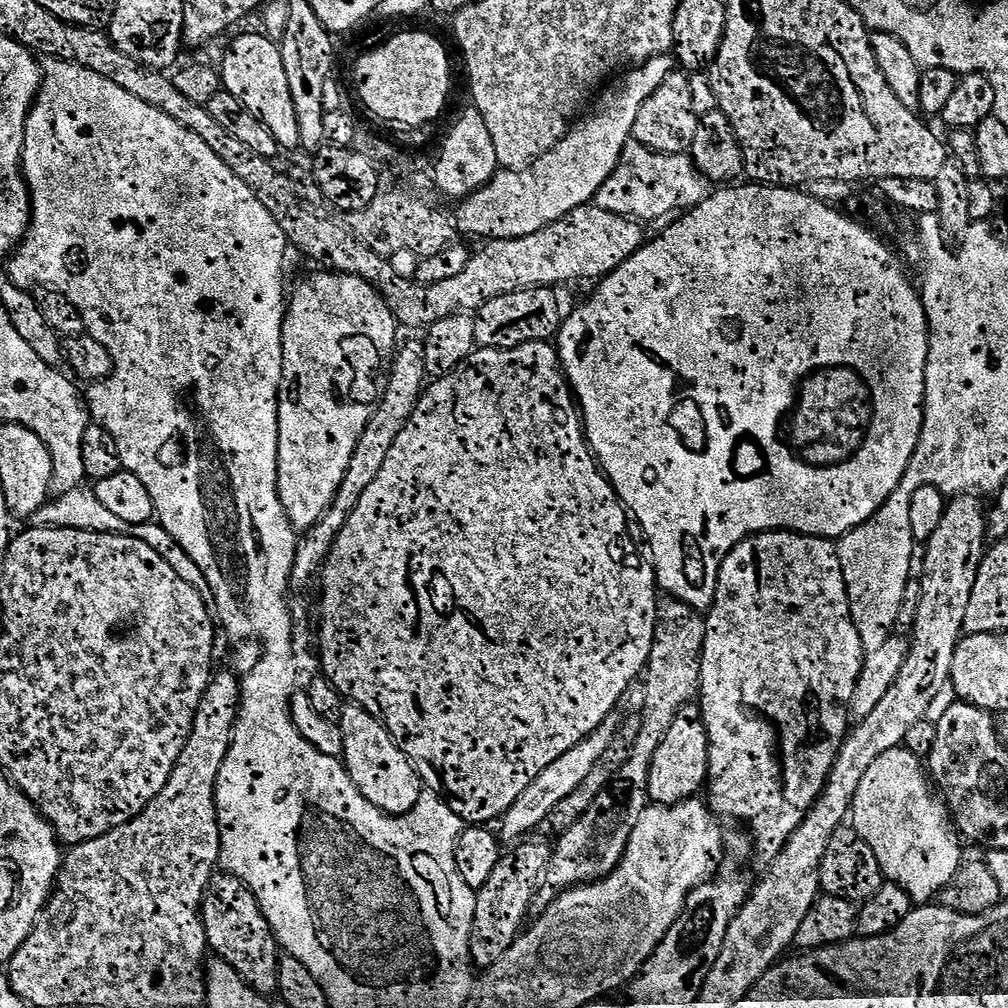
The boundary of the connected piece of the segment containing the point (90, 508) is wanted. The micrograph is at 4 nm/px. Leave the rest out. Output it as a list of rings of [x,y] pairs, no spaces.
[[[81,486],[66,494],[49,499],[48,503],[40,507],[30,520],[37,528],[74,528],[87,532],[116,532],[119,536],[138,538],[138,542],[146,542],[146,546],[150,546],[150,550],[154,550],[154,554],[162,554],[162,558],[166,558],[166,563],[170,565],[170,570],[174,570],[174,574],[178,574],[178,578],[182,578],[182,582],[190,582],[190,586],[194,586],[194,590],[198,590],[204,604],[215,605],[214,590],[210,590],[210,582],[206,582],[206,574],[202,574],[202,570],[198,570],[198,562],[194,562],[194,558],[190,558],[190,554],[186,554],[186,550],[182,550],[182,546],[178,546],[178,542],[174,542],[172,535],[160,523],[122,522],[122,518],[117,518],[111,510],[106,510],[106,506],[102,506],[102,502],[98,502],[95,491],[91,487]]]

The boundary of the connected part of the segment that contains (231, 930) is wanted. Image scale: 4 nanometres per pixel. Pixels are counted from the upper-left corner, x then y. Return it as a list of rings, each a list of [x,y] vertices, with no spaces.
[[[223,875],[208,878],[202,888],[210,890],[212,894],[202,896],[199,911],[204,921],[204,933],[208,939],[209,949],[219,959],[234,966],[236,973],[243,980],[247,980],[255,992],[275,993],[278,988],[278,952],[274,947],[274,937],[268,920],[262,914],[260,904],[248,887],[234,875]]]

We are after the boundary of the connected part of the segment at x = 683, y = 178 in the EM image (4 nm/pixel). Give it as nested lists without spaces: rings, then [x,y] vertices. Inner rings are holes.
[[[633,139],[627,143],[621,152],[619,149],[618,159],[611,165],[608,176],[596,191],[596,207],[619,216],[631,216],[641,222],[649,222],[659,216],[671,217],[675,208],[687,210],[700,203],[702,178],[687,155],[651,152]]]

